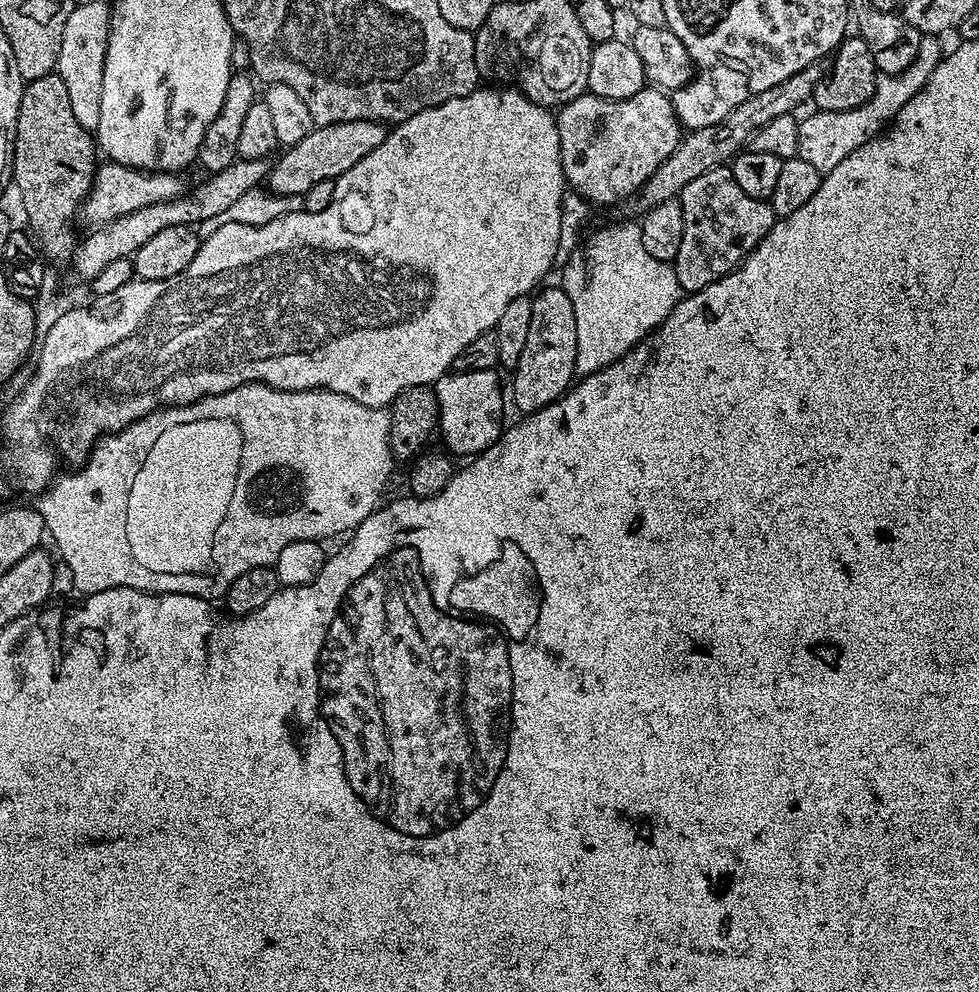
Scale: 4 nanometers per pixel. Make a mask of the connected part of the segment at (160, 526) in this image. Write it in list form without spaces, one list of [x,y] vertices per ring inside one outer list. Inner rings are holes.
[[[243,384],[234,390],[226,390],[222,394],[204,396],[201,400],[194,401],[193,404],[177,404],[175,406],[159,408],[157,412],[146,414],[141,420],[136,420],[130,426],[123,428],[122,431],[105,435],[97,443],[94,451],[85,459],[83,464],[79,465],[75,470],[68,470],[72,472],[66,473],[65,476],[63,474],[57,475],[52,483],[48,485],[47,489],[39,493],[37,500],[40,501],[35,501],[34,506],[42,514],[45,529],[50,533],[50,540],[56,543],[57,549],[55,548],[55,551],[58,553],[59,559],[64,560],[66,566],[70,566],[70,571],[74,574],[74,586],[76,587],[77,593],[101,592],[102,590],[110,590],[111,588],[133,588],[134,590],[142,590],[143,592],[173,592],[174,594],[190,594],[191,596],[202,596],[205,598],[220,598],[223,597],[224,592],[230,586],[230,582],[234,582],[234,578],[239,578],[240,575],[246,574],[246,570],[275,565],[278,554],[282,554],[282,550],[290,542],[298,542],[299,540],[328,542],[331,536],[342,535],[341,537],[343,537],[345,534],[355,530],[370,513],[376,511],[378,507],[376,495],[387,486],[388,479],[392,476],[392,464],[394,465],[394,457],[392,447],[390,446],[390,411],[388,408],[362,406],[362,402],[354,402],[354,398],[346,398],[346,394],[327,392],[324,388],[311,388],[310,390],[302,390],[301,392],[291,392],[290,390],[271,388],[269,384]],[[184,448],[216,448],[216,456],[184,456]],[[116,456],[132,456],[132,476],[116,476]]]

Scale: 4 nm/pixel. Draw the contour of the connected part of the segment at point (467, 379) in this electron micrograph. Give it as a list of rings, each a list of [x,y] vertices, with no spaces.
[[[449,370],[436,381],[434,387],[440,415],[438,436],[444,439],[449,453],[457,452],[458,455],[464,456],[463,458],[471,458],[486,451],[500,437],[502,425],[505,423],[506,392],[505,389],[504,392],[500,389],[500,380],[496,375],[493,370]]]

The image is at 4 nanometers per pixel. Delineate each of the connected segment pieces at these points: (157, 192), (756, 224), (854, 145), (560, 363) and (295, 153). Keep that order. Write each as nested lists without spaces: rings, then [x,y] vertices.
[[[101,163],[92,178],[92,188],[88,191],[88,197],[84,199],[82,220],[84,216],[88,226],[109,224],[112,220],[122,218],[122,214],[130,214],[134,210],[142,210],[144,206],[173,200],[185,191],[180,179],[179,175],[170,172],[146,172],[121,164]]]
[[[721,166],[698,174],[688,183],[678,197],[682,206],[682,246],[674,267],[678,282],[685,293],[697,292],[710,282],[718,282],[727,272],[732,272],[770,234],[777,222],[776,211],[767,200],[750,198],[734,182],[731,167]]]
[[[921,35],[918,58],[914,58],[914,62],[910,62],[910,66],[906,66],[906,70],[902,70],[902,74],[877,75],[874,94],[870,98],[870,102],[866,102],[854,110],[842,110],[841,112],[812,110],[808,117],[803,117],[798,126],[797,157],[810,162],[810,166],[814,166],[814,170],[823,174],[834,170],[834,166],[838,166],[838,162],[842,162],[842,158],[850,158],[850,154],[854,154],[854,150],[858,150],[858,146],[866,146],[866,142],[879,136],[895,120],[896,115],[902,110],[902,106],[906,106],[906,102],[910,102],[910,98],[914,98],[914,94],[922,91],[930,74],[934,74],[938,62],[942,58],[940,42],[937,37]]]
[[[544,286],[532,296],[532,309],[530,310],[530,335],[526,337],[526,346],[522,350],[522,358],[518,358],[518,366],[511,373],[512,376],[512,392],[510,388],[510,400],[516,403],[517,413],[527,414],[537,412],[546,406],[550,406],[550,402],[554,402],[560,396],[564,395],[574,383],[574,377],[577,375],[576,370],[576,351],[578,350],[578,330],[576,329],[576,319],[574,318],[574,306],[570,302],[570,298],[564,293],[563,287],[548,288]]]
[[[355,120],[354,122],[338,122],[337,124],[321,124],[313,127],[302,142],[285,147],[279,153],[280,161],[273,163],[272,171],[266,184],[278,196],[304,196],[314,182],[337,180],[350,166],[358,166],[370,150],[382,146],[389,129],[379,120]]]

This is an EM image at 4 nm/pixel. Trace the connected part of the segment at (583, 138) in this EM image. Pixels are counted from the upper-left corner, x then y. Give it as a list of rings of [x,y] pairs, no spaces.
[[[646,86],[638,94],[625,100],[607,100],[601,96],[585,94],[574,98],[555,113],[562,170],[567,187],[576,192],[589,205],[616,204],[619,200],[635,197],[641,186],[674,154],[680,145],[682,129],[671,99],[661,89]]]

